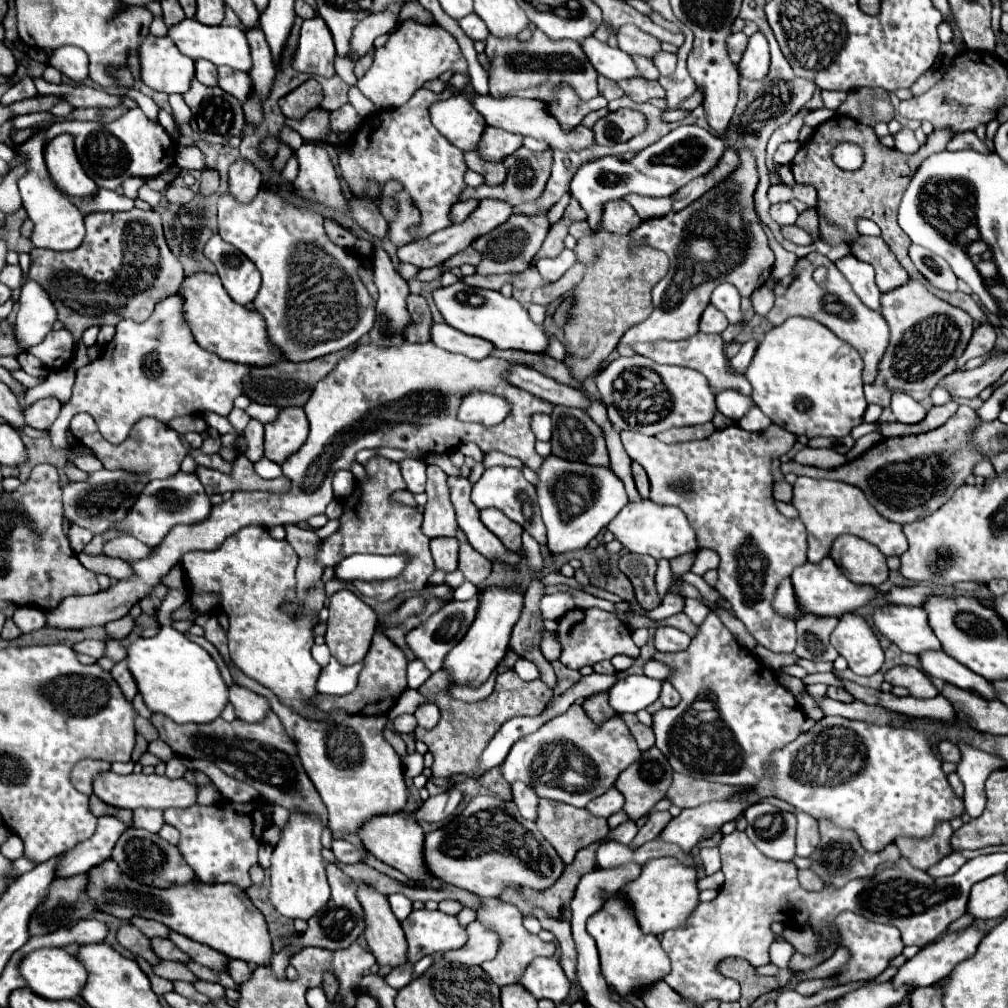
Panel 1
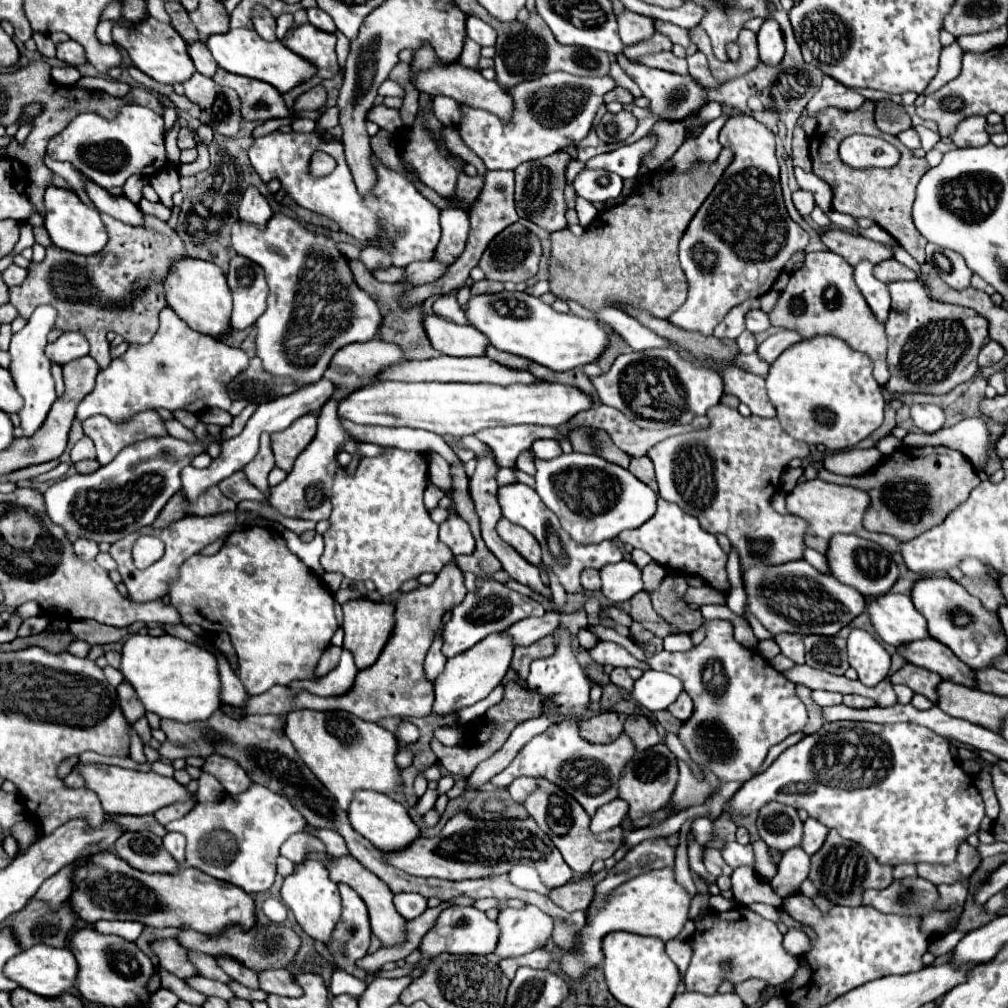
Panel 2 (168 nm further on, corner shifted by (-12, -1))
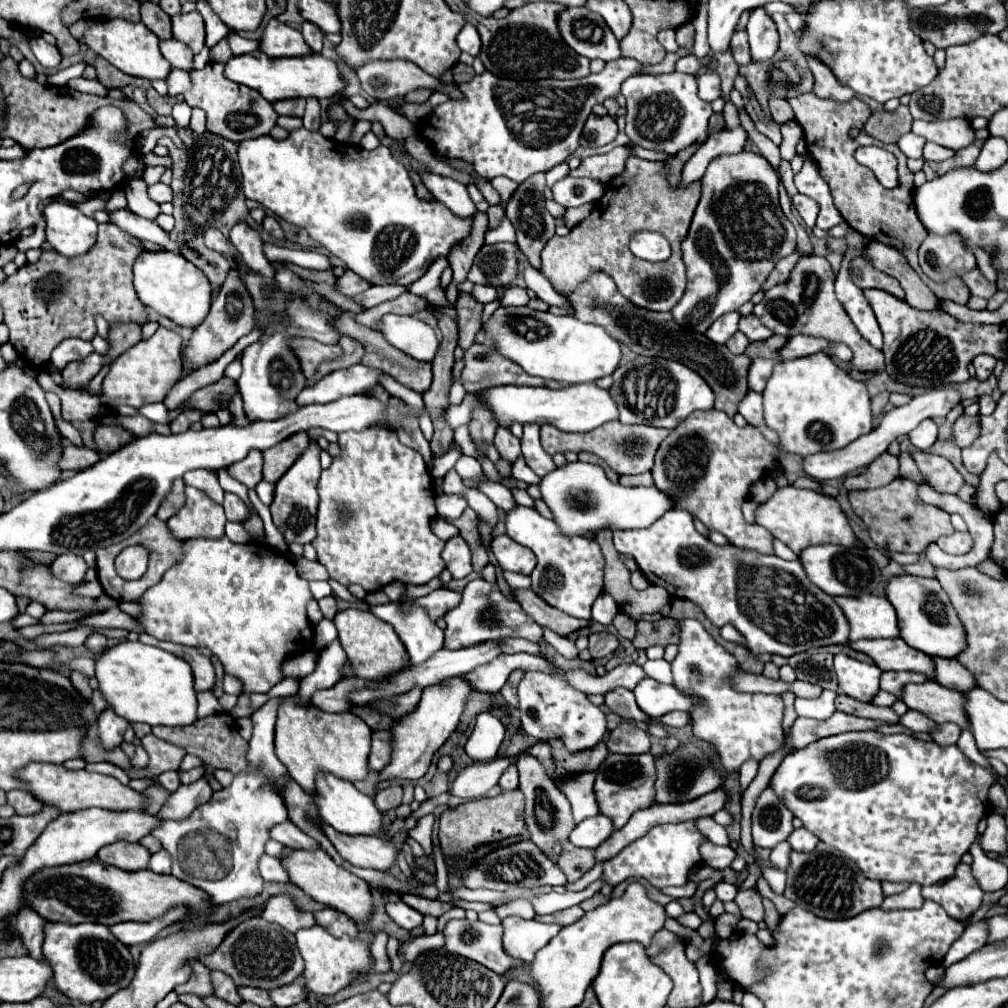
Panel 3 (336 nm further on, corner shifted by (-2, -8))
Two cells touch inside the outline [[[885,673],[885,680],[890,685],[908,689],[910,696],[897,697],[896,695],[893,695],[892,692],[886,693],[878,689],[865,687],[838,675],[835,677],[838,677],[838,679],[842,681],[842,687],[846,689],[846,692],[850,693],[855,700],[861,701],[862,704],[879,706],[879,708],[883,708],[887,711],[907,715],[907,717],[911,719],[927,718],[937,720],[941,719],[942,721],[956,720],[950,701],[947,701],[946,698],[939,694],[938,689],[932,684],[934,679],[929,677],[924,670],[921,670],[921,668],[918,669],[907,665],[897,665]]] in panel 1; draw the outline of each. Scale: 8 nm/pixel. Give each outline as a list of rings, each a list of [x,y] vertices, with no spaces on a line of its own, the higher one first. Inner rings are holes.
[[[897,665],[885,673],[885,680],[890,685],[908,689],[911,697],[934,698],[939,694],[938,689],[932,684],[934,679],[921,668]]]
[[[838,675],[835,677],[842,681],[842,687],[846,689],[846,692],[850,693],[855,700],[861,701],[862,704],[879,706],[879,708],[887,711],[907,715],[911,719],[956,720],[952,704],[941,694],[935,695],[934,698],[897,697],[892,692],[886,693],[878,689],[865,687]]]

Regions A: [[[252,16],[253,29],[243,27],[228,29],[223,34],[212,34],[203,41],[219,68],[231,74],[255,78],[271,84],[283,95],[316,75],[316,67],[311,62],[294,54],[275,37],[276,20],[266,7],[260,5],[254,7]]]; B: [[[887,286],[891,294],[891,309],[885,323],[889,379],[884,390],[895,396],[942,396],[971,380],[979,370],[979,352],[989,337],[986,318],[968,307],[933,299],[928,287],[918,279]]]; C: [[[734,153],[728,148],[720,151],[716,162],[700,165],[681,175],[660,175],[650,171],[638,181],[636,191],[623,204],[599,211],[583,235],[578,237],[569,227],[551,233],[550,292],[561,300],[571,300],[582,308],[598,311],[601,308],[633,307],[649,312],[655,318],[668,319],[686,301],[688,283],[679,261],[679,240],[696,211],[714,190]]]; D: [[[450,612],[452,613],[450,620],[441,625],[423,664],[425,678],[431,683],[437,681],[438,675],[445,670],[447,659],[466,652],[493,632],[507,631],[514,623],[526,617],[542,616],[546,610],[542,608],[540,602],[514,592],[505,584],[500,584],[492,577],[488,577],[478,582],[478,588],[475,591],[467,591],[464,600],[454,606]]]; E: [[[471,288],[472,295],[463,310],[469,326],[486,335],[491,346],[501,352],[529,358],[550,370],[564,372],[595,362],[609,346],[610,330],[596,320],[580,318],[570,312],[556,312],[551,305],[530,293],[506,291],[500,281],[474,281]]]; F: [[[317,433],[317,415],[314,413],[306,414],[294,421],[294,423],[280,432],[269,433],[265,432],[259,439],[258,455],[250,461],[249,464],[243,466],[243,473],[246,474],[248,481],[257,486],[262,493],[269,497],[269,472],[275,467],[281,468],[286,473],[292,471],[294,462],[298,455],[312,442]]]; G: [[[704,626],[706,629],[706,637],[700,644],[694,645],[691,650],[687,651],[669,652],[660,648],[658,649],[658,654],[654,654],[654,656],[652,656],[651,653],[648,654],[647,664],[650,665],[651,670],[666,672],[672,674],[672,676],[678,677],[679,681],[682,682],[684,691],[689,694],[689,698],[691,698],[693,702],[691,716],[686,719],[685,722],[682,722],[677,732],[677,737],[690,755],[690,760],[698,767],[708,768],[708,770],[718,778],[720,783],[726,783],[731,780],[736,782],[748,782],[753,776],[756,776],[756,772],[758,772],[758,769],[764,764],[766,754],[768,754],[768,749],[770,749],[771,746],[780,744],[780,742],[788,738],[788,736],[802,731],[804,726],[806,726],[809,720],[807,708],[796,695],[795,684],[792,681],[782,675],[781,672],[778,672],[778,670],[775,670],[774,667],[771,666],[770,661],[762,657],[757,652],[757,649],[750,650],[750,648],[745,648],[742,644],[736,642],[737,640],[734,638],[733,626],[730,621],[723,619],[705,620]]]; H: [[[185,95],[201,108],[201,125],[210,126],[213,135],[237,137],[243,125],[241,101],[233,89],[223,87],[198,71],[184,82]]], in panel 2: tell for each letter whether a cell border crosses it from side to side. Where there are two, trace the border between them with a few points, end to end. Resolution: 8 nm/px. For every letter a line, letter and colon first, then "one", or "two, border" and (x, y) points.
A: two, border (252, 29), (268, 41), (277, 39)
B: one
C: one
D: two, border (439, 632), (442, 641), (440, 650), (447, 658)
E: two, border (505, 289), (492, 293), (478, 292), (472, 295)
F: two, border (271, 433), (270, 447), (276, 466)
G: one
H: one

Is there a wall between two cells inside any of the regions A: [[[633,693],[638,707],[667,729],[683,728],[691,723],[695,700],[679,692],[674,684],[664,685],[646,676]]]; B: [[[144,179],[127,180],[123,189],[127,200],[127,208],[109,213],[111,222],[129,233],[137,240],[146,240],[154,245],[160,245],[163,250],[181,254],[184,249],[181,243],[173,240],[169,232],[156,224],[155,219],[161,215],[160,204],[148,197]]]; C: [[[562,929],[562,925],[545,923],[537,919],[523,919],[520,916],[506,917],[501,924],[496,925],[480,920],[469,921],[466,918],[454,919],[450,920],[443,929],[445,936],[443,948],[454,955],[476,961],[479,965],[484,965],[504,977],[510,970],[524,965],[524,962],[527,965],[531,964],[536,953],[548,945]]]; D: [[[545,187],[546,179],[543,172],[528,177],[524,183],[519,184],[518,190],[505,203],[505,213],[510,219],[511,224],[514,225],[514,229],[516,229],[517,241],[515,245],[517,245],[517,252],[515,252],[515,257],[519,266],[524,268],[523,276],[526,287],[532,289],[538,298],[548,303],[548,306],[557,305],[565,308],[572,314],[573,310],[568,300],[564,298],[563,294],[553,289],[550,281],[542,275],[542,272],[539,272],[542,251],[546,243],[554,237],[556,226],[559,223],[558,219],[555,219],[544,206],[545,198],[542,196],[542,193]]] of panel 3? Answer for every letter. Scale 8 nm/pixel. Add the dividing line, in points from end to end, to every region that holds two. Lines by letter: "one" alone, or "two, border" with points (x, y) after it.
A: two, border (690, 714), (683, 710), (673, 710), (667, 712), (658, 721)
B: two, border (126, 208), (140, 216), (154, 221)
C: two, border (501, 923), (503, 929), (503, 950), (510, 956), (523, 962)
D: two, border (517, 248), (527, 259), (538, 270)

